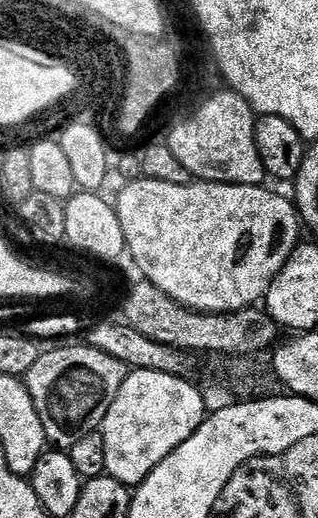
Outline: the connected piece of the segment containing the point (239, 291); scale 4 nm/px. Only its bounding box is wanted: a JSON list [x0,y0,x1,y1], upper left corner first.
[114,179,302,313]

